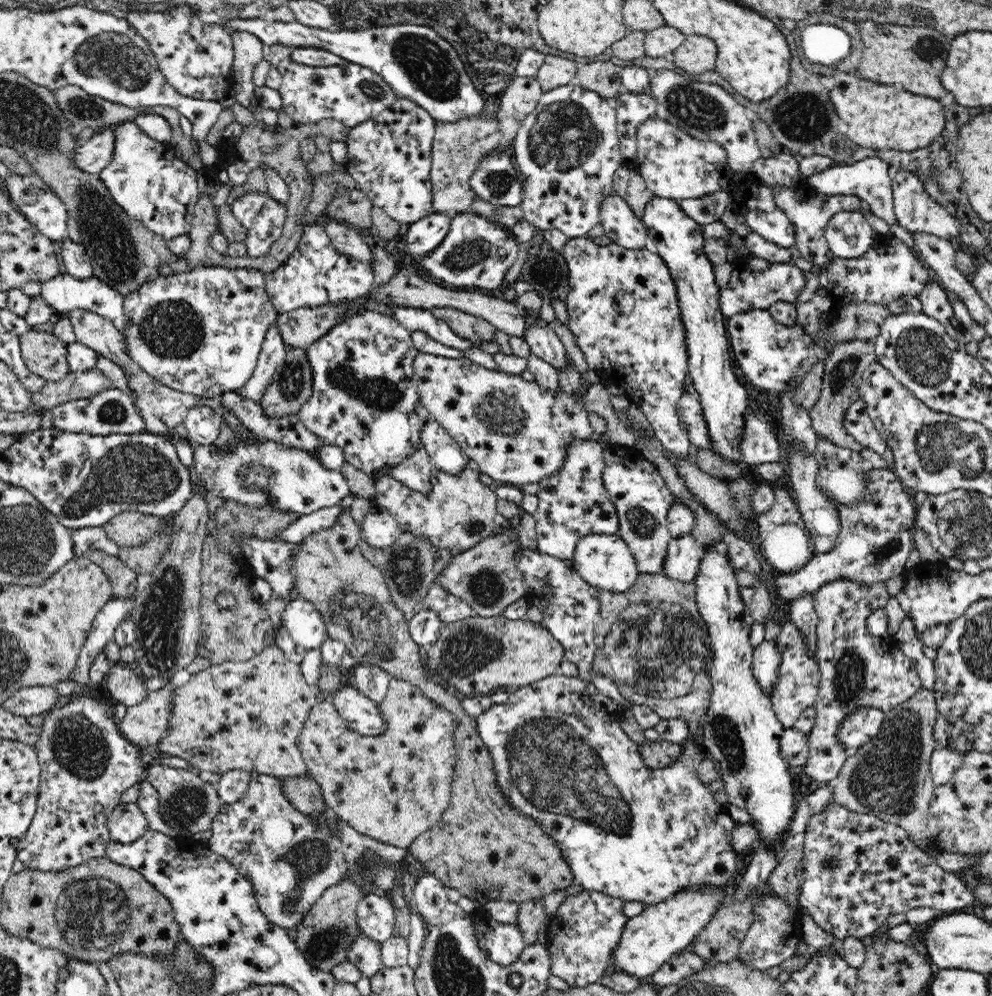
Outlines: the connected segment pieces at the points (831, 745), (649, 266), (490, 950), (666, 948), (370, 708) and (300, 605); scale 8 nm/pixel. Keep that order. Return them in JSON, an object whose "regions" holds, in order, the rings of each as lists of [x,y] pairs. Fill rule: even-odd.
{"regions":[[[[840,578],[828,584],[819,586],[814,599],[815,611],[818,615],[817,624],[817,648],[815,656],[819,661],[820,678],[819,689],[813,707],[816,709],[815,725],[809,732],[809,753],[808,762],[804,766],[804,773],[820,785],[829,785],[840,774],[846,759],[851,753],[848,748],[837,739],[837,732],[842,721],[846,717],[852,716],[858,709],[870,707],[879,708],[885,713],[899,704],[906,702],[909,698],[922,688],[923,684],[919,677],[917,668],[912,659],[898,658],[896,664],[880,664],[880,656],[884,654],[882,642],[874,640],[866,626],[866,618],[872,610],[886,606],[886,603],[892,597],[886,589],[885,582],[876,582],[872,584],[863,584],[854,579]]],[[[588,236],[568,239],[560,251],[569,270],[570,292],[565,303],[565,306],[568,308],[567,328],[572,332],[572,334],[574,334],[574,336],[576,336],[576,342],[578,343],[578,347],[582,349],[582,353],[584,353],[586,361],[588,361],[589,369],[601,373],[602,378],[611,381],[612,388],[623,392],[627,395],[628,400],[630,400],[632,404],[642,409],[642,412],[646,415],[648,422],[650,422],[651,428],[657,437],[657,440],[661,442],[661,446],[665,448],[665,450],[669,450],[672,454],[677,454],[677,456],[683,456],[683,458],[690,457],[688,454],[688,448],[690,448],[691,441],[689,440],[685,427],[681,423],[681,419],[678,415],[678,402],[685,388],[689,385],[687,382],[688,354],[686,347],[686,335],[678,306],[677,288],[674,285],[674,279],[670,276],[670,269],[668,269],[665,262],[653,249],[646,248],[632,250],[612,242],[608,246],[600,246],[600,244],[594,243],[594,239],[590,239]],[[622,289],[630,294],[633,294],[636,298],[636,308],[634,308],[633,314],[628,317],[620,316],[620,314],[618,314],[615,310],[615,296],[617,291]]],[[[482,911],[469,914],[474,935],[490,959],[500,966],[516,962],[527,947],[517,922],[502,923]]],[[[698,884],[678,890],[663,902],[649,906],[626,923],[621,941],[613,954],[613,971],[628,973],[641,980],[647,980],[669,958],[689,950],[695,938],[709,925],[722,907],[726,905],[726,884],[712,886]]],[[[351,684],[343,685],[331,701],[347,726],[358,734],[378,736],[385,731],[387,724],[379,705]]],[[[297,597],[289,601],[281,618],[281,624],[287,628],[294,642],[307,650],[318,648],[328,637],[323,616],[320,614],[319,610],[316,610],[314,603],[309,600]]]]}

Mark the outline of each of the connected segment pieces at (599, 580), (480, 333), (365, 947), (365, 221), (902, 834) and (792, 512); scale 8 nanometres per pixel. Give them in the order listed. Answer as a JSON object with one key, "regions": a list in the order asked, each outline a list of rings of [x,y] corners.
{"regions":[[[[589,534],[582,537],[575,546],[572,561],[578,575],[588,584],[609,590],[613,593],[627,591],[642,575],[638,571],[637,562],[626,541],[618,535]]],[[[449,307],[434,308],[432,315],[441,319],[454,334],[472,342],[476,347],[482,346],[482,343],[493,341],[494,335],[498,332],[486,320],[464,313],[462,310],[454,310]]],[[[363,935],[358,937],[350,947],[349,960],[365,976],[374,976],[383,967],[381,943]]],[[[340,189],[323,212],[323,218],[333,218],[353,228],[372,228],[372,201],[360,189]]],[[[834,799],[823,812],[810,815],[806,824],[802,858],[794,872],[800,880],[799,904],[823,931],[838,939],[872,935],[892,915],[905,914],[913,908],[927,906],[939,914],[950,914],[975,904],[972,892],[956,873],[938,866],[934,856],[918,849],[907,831],[895,824],[874,815],[854,813],[834,803]]],[[[776,483],[770,485],[774,489],[774,504],[770,510],[761,515],[756,515],[754,518],[755,530],[757,531],[754,541],[765,565],[774,575],[790,575],[801,570],[800,568],[815,555],[814,543],[810,540],[798,505],[795,503],[787,485]]]]}

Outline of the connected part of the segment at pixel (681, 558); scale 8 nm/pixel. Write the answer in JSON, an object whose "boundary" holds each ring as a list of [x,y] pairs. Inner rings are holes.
{"boundary":[[[691,532],[672,537],[663,566],[664,575],[676,581],[690,583],[697,576],[702,552],[703,547]]]}

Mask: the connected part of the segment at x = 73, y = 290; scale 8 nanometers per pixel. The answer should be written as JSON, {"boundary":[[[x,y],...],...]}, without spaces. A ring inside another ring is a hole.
{"boundary":[[[63,270],[48,282],[42,283],[41,296],[60,315],[66,315],[75,309],[86,310],[106,318],[122,333],[128,328],[126,315],[124,315],[124,297],[114,288],[105,286],[104,282],[99,282],[98,277],[92,276],[86,280],[78,280]]]}

